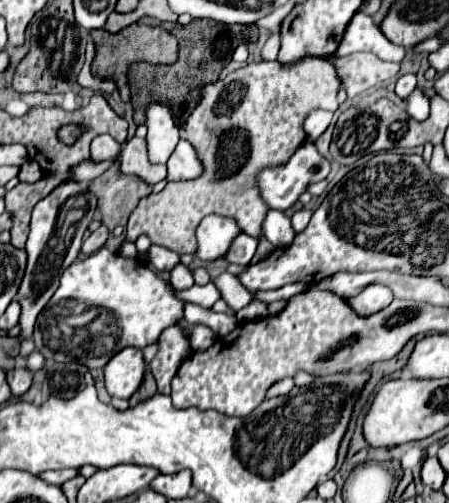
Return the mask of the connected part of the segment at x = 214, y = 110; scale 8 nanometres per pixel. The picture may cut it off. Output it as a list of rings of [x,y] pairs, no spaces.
[[[306,58],[296,64],[280,64],[280,62],[258,62],[258,64],[248,64],[226,78],[218,80],[216,84],[208,84],[202,90],[202,100],[186,120],[186,124],[180,128],[180,138],[188,140],[196,154],[198,160],[204,166],[204,174],[196,180],[184,180],[184,182],[168,182],[166,188],[160,194],[150,194],[140,200],[138,208],[132,212],[128,226],[126,226],[126,240],[136,242],[138,236],[146,234],[152,244],[164,246],[168,250],[174,250],[176,254],[192,254],[196,251],[196,234],[194,230],[198,228],[198,222],[210,214],[234,218],[238,222],[240,232],[246,232],[258,240],[256,254],[254,254],[250,264],[254,265],[270,252],[274,252],[274,246],[264,238],[262,234],[262,222],[266,218],[266,202],[262,202],[260,190],[258,190],[258,174],[264,168],[270,166],[284,166],[294,150],[302,146],[306,140],[304,132],[304,120],[312,110],[338,110],[338,88],[340,80],[336,76],[336,70],[330,62],[318,60],[318,58]]]

